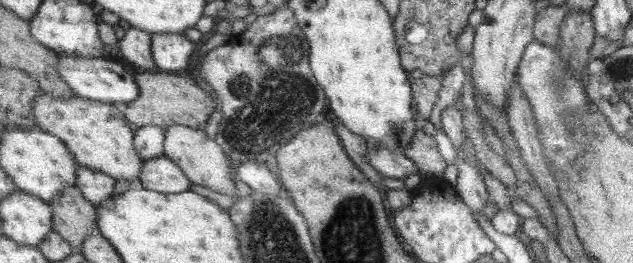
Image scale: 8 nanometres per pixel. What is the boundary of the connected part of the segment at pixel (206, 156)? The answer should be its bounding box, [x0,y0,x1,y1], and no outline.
[165,124,237,199]

